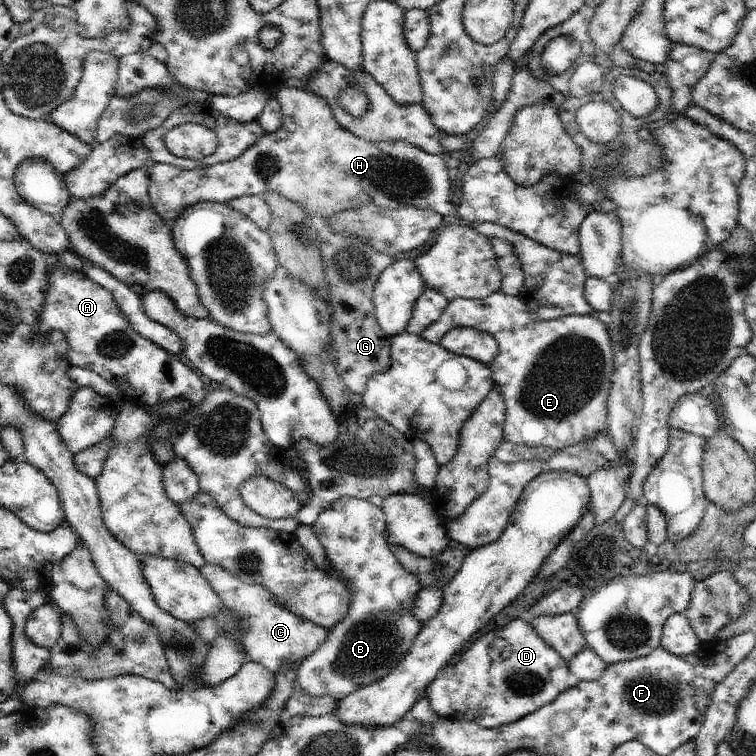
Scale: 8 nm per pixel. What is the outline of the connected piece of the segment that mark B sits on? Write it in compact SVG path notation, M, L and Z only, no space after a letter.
M342 496L318 515L313 526L333 568L339 570L337 576L350 590L351 603L346 618L333 626L320 648L301 662L296 685L310 696L332 696L339 700L358 688L384 680L410 652L416 634L424 626L424 623L412 614L412 604L422 586L418 577L406 572L390 550L385 537L384 511L367 499Z

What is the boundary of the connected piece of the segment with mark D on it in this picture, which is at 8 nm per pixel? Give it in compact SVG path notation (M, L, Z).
M518 618L497 631L481 636L480 640L475 641L471 648L462 654L456 664L450 663L444 667L425 690L428 702L440 717L474 722L480 728L490 729L512 724L554 702L562 692L566 692L573 685L571 682L568 662L540 638L540 634L530 626L530 622Z

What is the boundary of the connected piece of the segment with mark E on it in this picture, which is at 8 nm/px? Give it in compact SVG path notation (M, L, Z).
M501 290L487 296L483 299L465 299L465 298L455 298L449 301L448 306L442 312L442 316L432 324L428 326L420 336L428 340L428 342L438 344L452 328L469 327L476 328L476 330L481 330L482 332L488 332L491 334L499 344L499 354L496 356L496 360L492 362L492 380L495 382L495 386L500 388L502 396L504 396L504 402L506 402L506 422L504 423L504 438L507 441L518 443L519 445L526 445L531 447L545 446L554 448L554 450L560 450L566 447L577 445L579 442L584 440L592 440L592 436L602 432L607 426L607 400L608 394L610 394L610 376L614 372L614 351L612 348L612 343L610 340L610 335L608 332L607 325L602 323L598 319L598 315L566 315L556 320L542 320L537 318L533 312L528 310L526 303L523 301L522 296L512 296L503 293Z

